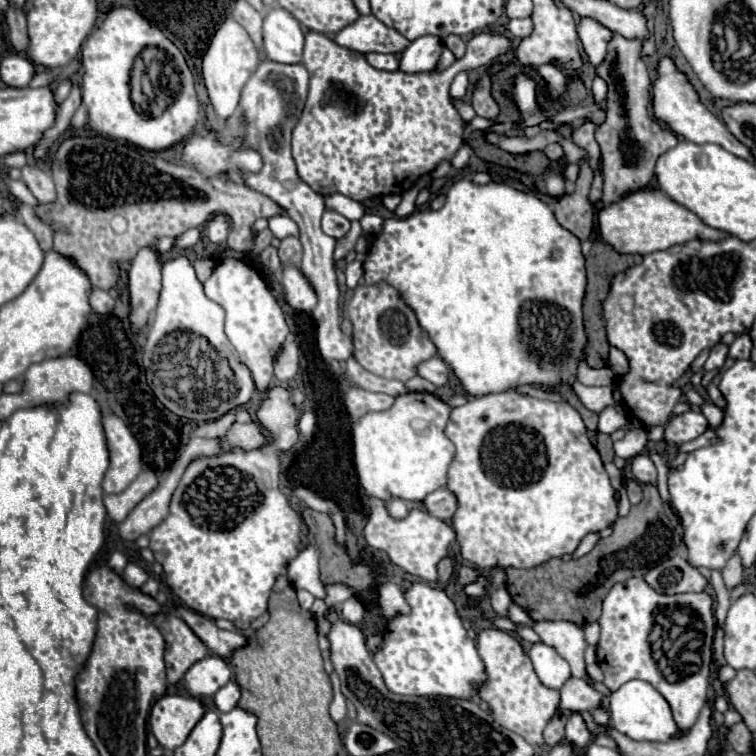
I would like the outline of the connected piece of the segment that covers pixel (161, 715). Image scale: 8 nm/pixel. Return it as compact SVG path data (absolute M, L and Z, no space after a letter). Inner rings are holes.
M161 696L149 714L149 726L165 750L175 750L185 742L193 726L201 720L205 706L189 696Z

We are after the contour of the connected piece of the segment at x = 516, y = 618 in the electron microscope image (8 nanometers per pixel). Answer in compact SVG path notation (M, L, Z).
M513 604L513 606L509 608L509 620L511 620L511 622L521 622L521 624L525 624L525 626L531 626L531 624L533 624L531 618L529 618L529 614L523 612L523 608L519 608L517 604Z

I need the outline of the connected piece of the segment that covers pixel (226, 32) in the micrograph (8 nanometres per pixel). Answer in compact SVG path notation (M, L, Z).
M233 18L225 20L211 38L211 44L203 56L203 82L209 92L209 100L221 120L237 112L243 84L249 80L251 72L255 72L257 64L259 64L259 52L253 40L247 36L245 28L237 24Z

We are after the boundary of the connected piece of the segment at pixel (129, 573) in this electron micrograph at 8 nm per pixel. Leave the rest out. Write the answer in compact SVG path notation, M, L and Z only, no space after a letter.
M131 562L131 564L127 564L125 570L123 570L123 580L125 580L127 584L139 588L139 586L147 580L147 572L145 572L141 566L137 566L137 564Z

